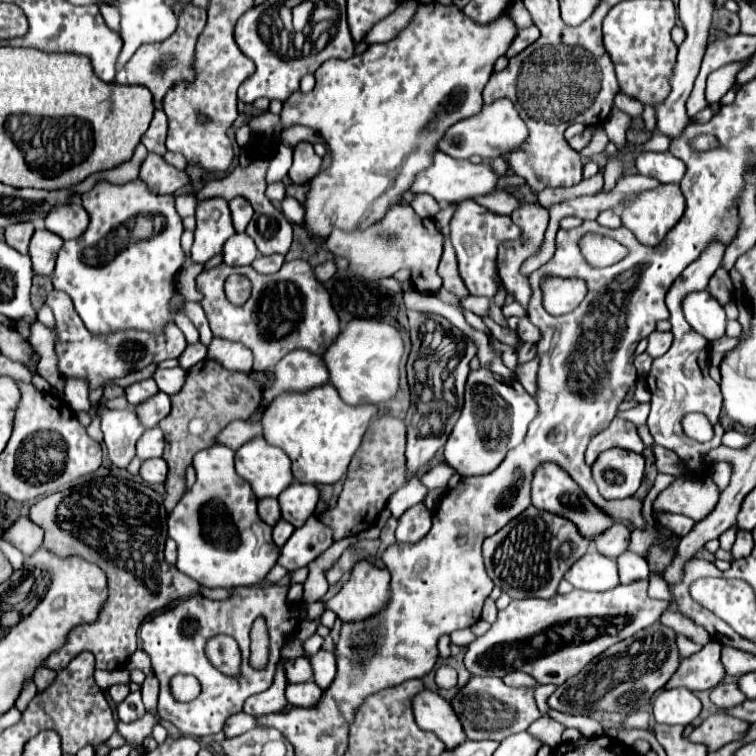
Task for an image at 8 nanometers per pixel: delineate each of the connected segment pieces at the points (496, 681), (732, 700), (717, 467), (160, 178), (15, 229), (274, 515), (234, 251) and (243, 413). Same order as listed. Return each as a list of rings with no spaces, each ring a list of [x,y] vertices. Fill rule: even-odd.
[[[473,675],[465,683],[465,687],[461,687],[457,695],[451,699],[451,707],[459,717],[467,739],[473,739],[473,741],[481,741],[481,739],[503,741],[513,733],[525,731],[533,721],[541,717],[541,711],[535,705],[533,689],[507,687],[499,677]]]
[[[721,683],[717,685],[713,691],[711,691],[711,701],[719,707],[719,709],[725,709],[725,707],[731,707],[731,705],[739,705],[743,703],[747,697],[741,693],[739,685],[737,683]]]
[[[715,463],[715,465],[711,465],[709,477],[715,481],[715,485],[719,487],[719,491],[727,489],[729,477],[731,477],[731,465],[729,463]]]
[[[149,153],[141,163],[139,179],[149,187],[155,195],[173,195],[187,183],[187,175],[167,165],[161,155]]]
[[[17,223],[5,229],[5,241],[19,253],[27,253],[31,237],[33,237],[33,223]]]
[[[269,497],[269,499],[259,499],[259,517],[267,523],[267,525],[275,525],[281,519],[281,509],[279,509],[279,501]]]
[[[235,233],[233,237],[227,239],[223,247],[223,259],[227,265],[239,267],[239,265],[251,265],[257,257],[257,249],[253,241],[249,241],[247,233]]]
[[[213,359],[199,361],[197,365],[193,365],[193,369],[187,371],[187,381],[185,381],[183,389],[171,397],[171,403],[173,403],[171,413],[159,423],[159,427],[165,433],[165,441],[167,441],[167,447],[163,453],[163,459],[169,465],[169,475],[165,481],[165,489],[167,489],[167,497],[165,497],[167,505],[165,507],[167,507],[167,511],[171,511],[173,505],[185,493],[185,469],[191,465],[193,455],[201,449],[217,445],[217,435],[231,421],[249,419],[255,413],[255,409],[259,407],[261,395],[263,395],[263,387],[255,379],[253,373],[229,371]],[[193,419],[203,421],[203,431],[199,435],[191,431]]]

